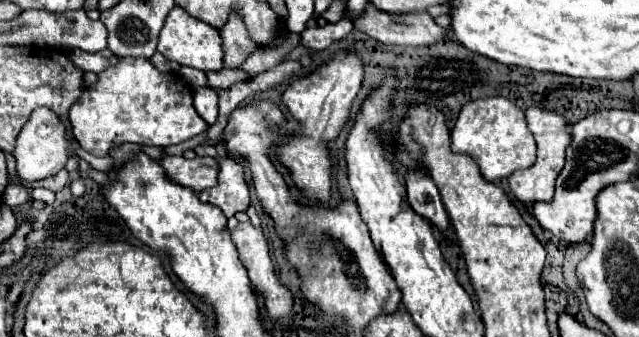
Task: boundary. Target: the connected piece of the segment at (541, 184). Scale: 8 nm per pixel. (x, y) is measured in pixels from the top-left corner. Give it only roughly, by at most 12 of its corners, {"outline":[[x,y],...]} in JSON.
{"outline":[[526,111],[538,161],[508,177],[524,205],[554,197],[570,125],[562,115]]}

